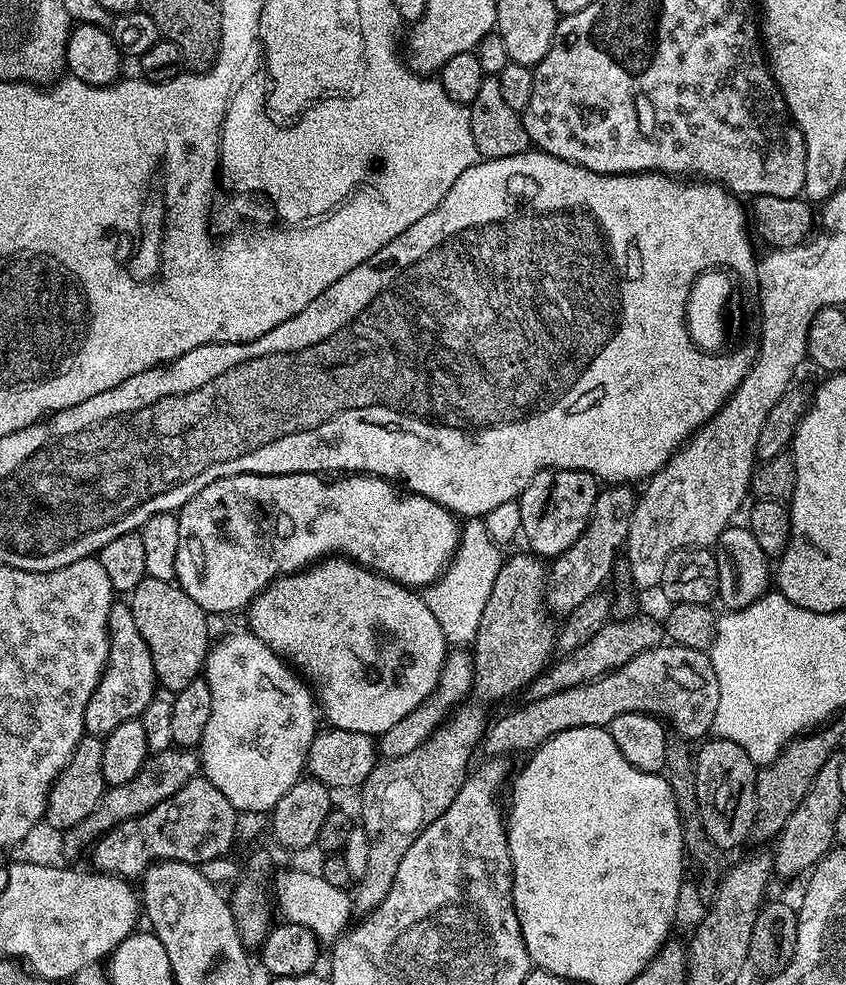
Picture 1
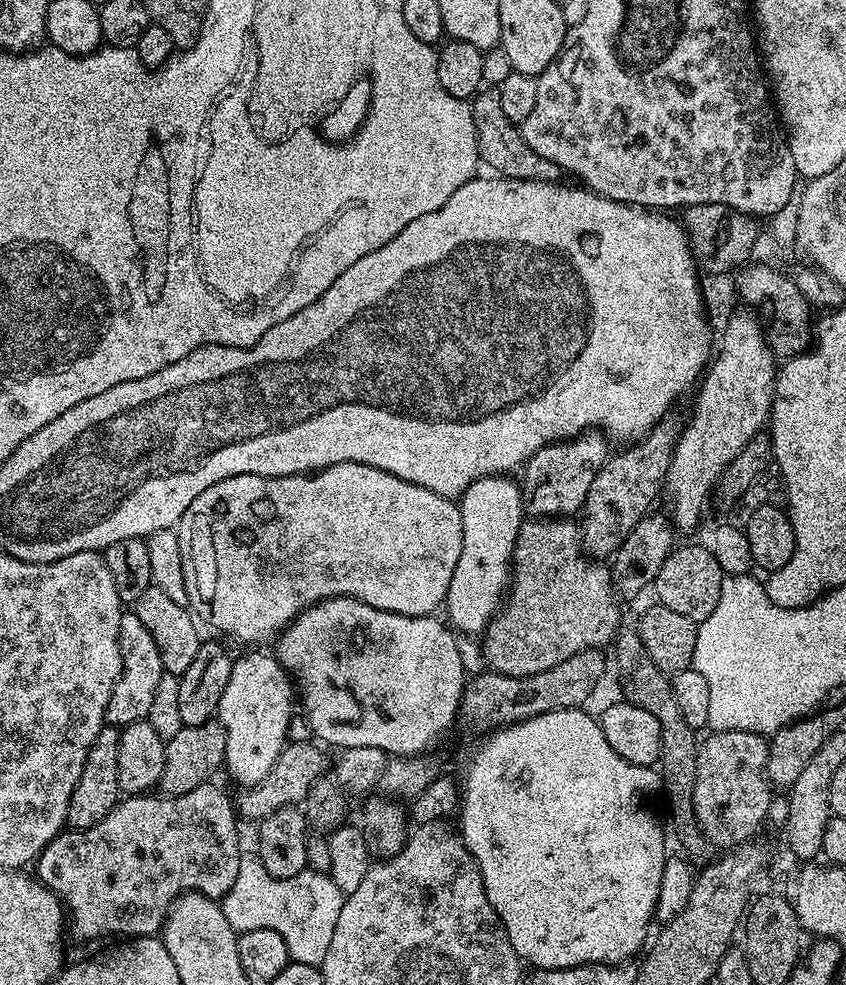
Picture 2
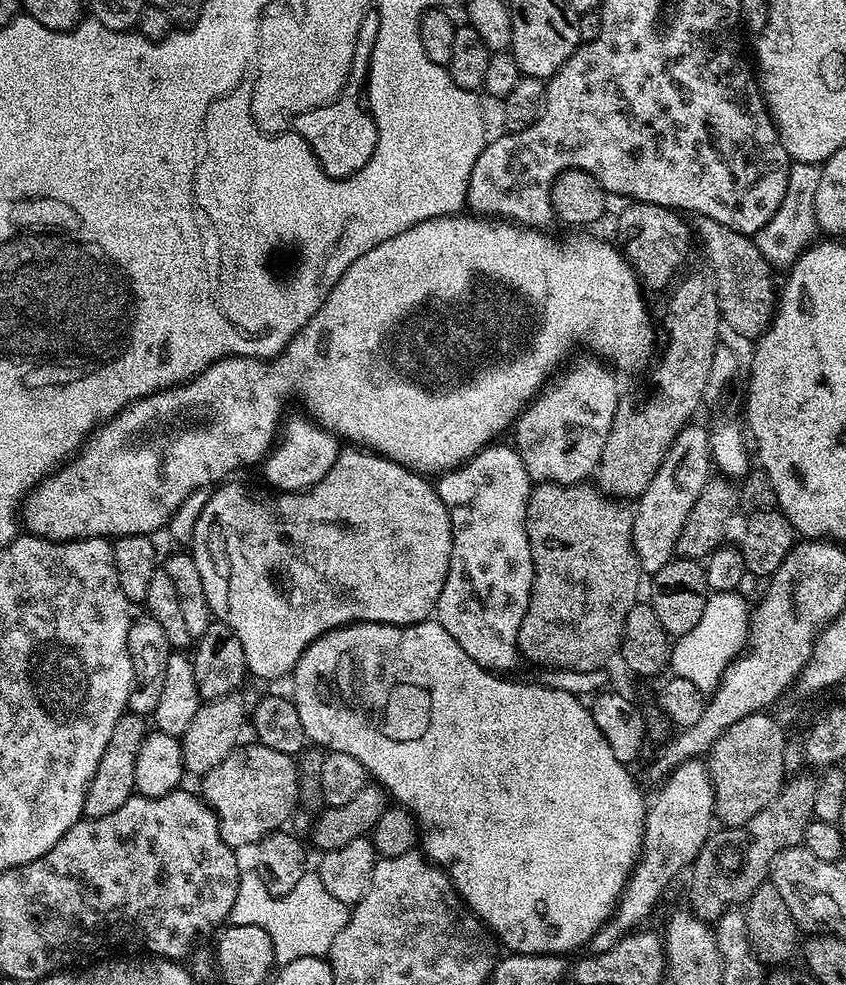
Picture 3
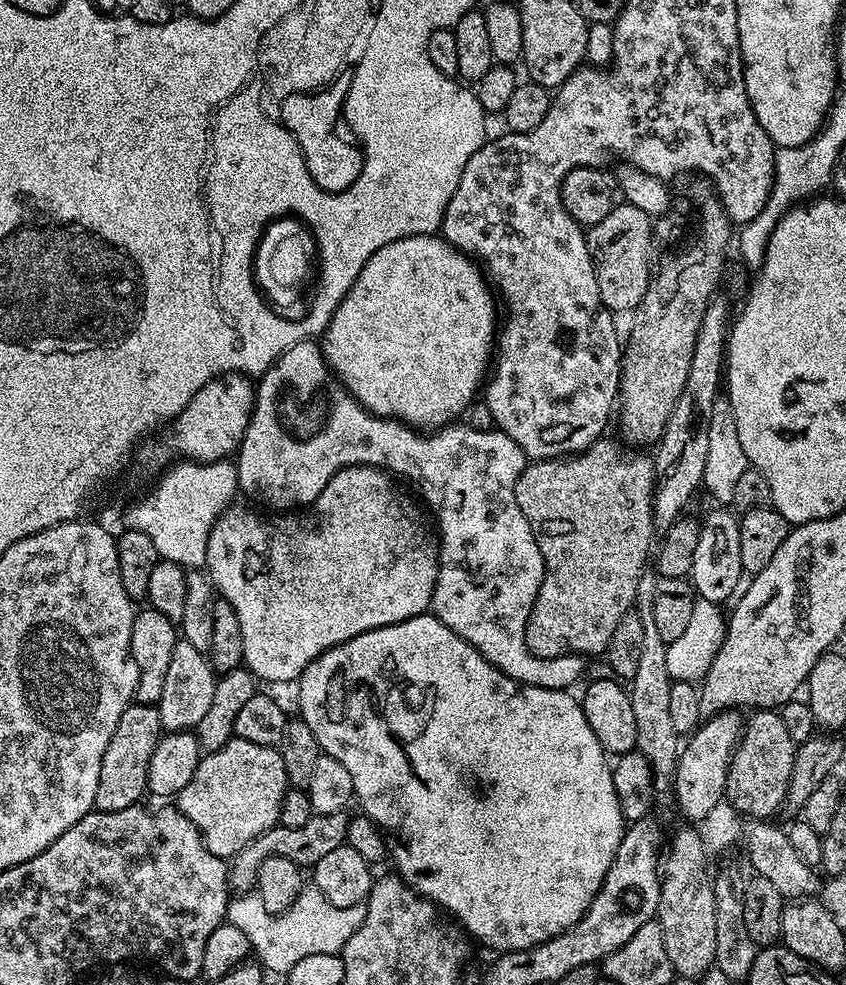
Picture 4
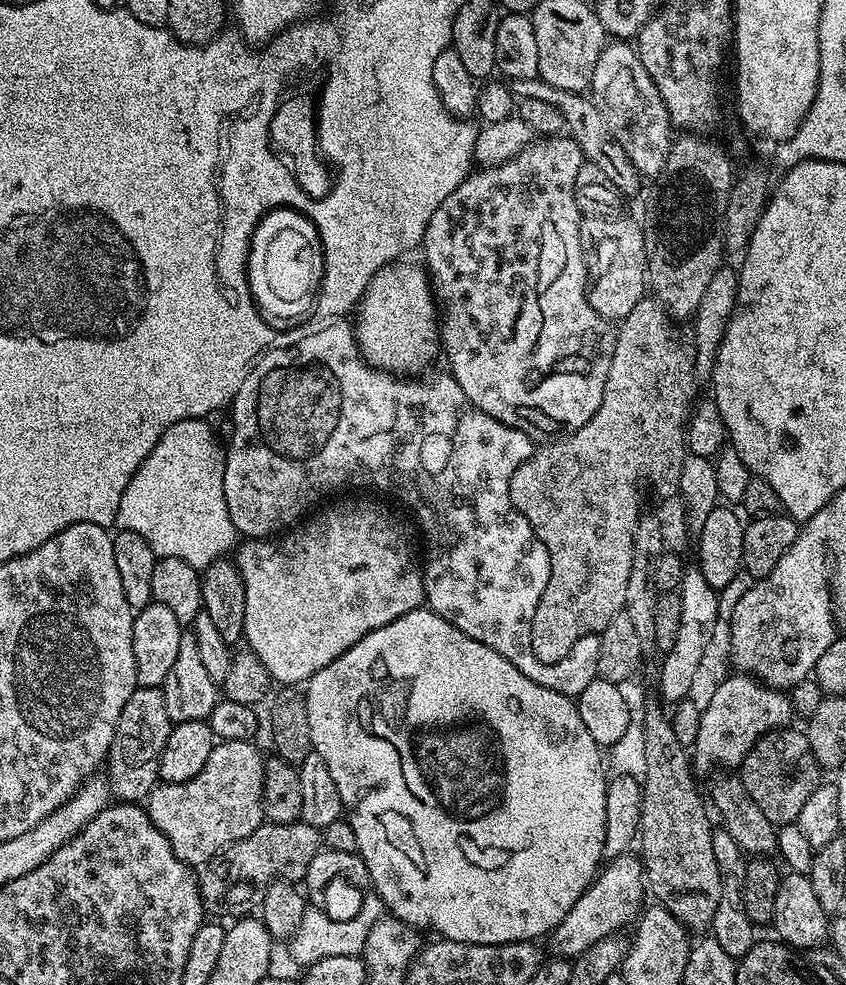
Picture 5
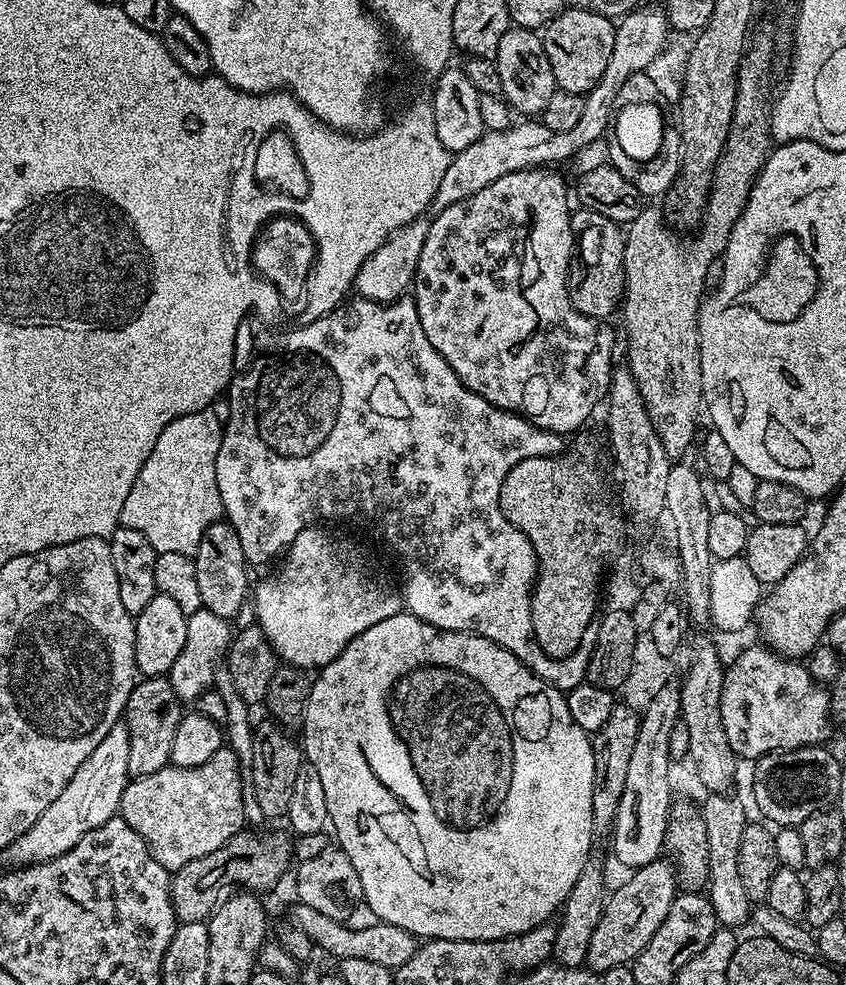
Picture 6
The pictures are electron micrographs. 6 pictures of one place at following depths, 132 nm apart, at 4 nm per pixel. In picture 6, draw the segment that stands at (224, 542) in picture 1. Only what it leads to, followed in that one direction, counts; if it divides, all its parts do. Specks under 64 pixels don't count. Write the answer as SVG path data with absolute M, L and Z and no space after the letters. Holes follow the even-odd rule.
M306 526L294 538L283 557L284 565L272 572L260 585L255 585L255 623L266 634L277 657L285 665L305 670L319 670L334 658L358 634L370 630L378 622L391 616L401 615L402 596L392 589L392 584L384 576L372 576L372 568L356 544L351 544L344 536L335 536L324 528Z

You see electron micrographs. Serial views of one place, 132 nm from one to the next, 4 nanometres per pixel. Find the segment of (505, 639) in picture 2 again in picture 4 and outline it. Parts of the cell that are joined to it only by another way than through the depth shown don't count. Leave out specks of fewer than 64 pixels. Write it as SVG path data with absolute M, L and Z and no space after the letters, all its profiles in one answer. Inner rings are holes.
M601 438L587 448L585 452L578 452L555 460L533 460L522 470L518 482L514 486L514 498L518 502L518 510L526 514L530 522L530 530L538 542L538 550L542 554L544 563L544 577L542 586L538 590L538 598L534 598L534 606L530 610L530 618L526 622L526 646L538 658L558 658L559 656L582 656L591 658L599 654L607 653L610 638L614 638L614 629L618 627L618 622L628 612L633 611L637 603L638 595L636 591L640 588L640 575L644 572L644 563L648 560L648 551L653 551L652 528L652 495L656 493L656 466L651 455L643 456L643 451L632 450L627 456L615 439Z

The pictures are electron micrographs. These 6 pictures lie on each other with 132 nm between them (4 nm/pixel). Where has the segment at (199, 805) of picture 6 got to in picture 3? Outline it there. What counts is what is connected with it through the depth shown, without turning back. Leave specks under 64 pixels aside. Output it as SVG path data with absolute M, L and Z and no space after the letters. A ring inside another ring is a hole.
M258 742L245 743L238 746L214 770L204 773L199 781L202 799L218 818L218 830L222 834L222 842L226 842L233 850L251 849L272 832L283 829L291 821L292 813L297 811L300 798L300 774L295 759L286 754L278 754L278 750L270 750Z

